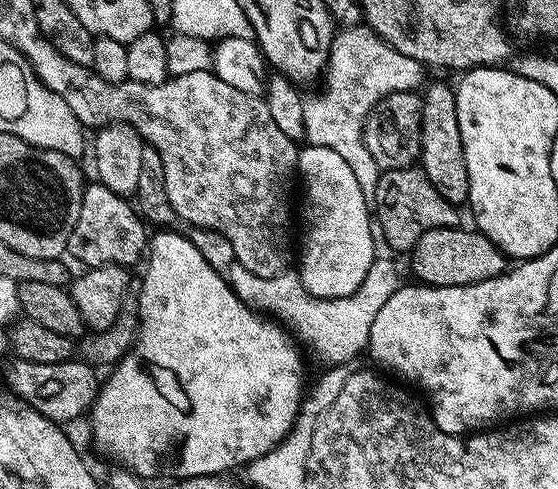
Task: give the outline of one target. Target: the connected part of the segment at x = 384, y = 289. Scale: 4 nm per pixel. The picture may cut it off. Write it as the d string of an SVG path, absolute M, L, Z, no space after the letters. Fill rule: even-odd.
M382 256L375 257L372 268L368 268L368 276L364 276L364 284L360 284L352 296L343 298L312 296L294 272L265 278L235 264L228 271L228 281L239 300L277 320L303 347L306 345L325 364L350 364L361 350L363 353L369 347L372 320L376 320L376 312L380 312L388 296L392 296L392 292L396 292L400 285L397 264Z

